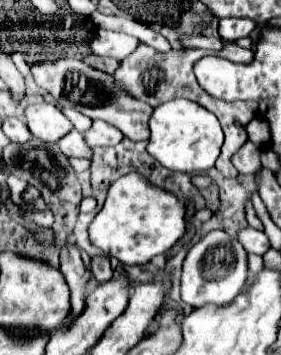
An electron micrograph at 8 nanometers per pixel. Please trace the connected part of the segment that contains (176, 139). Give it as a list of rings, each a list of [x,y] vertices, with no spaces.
[[[181,98],[165,102],[153,110],[149,126],[151,138],[147,142],[147,152],[165,168],[193,174],[207,172],[215,166],[215,160],[219,158],[223,144],[223,130],[219,126],[217,116],[205,110],[203,106]]]

